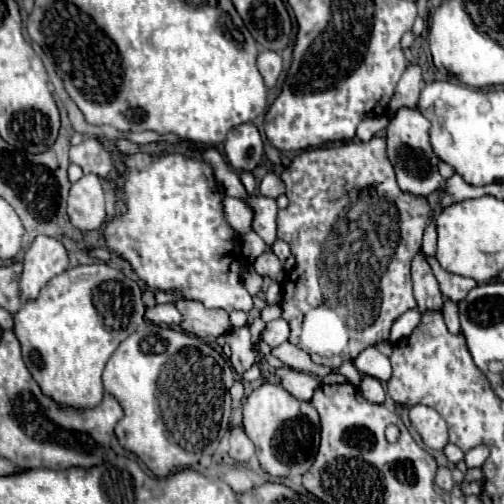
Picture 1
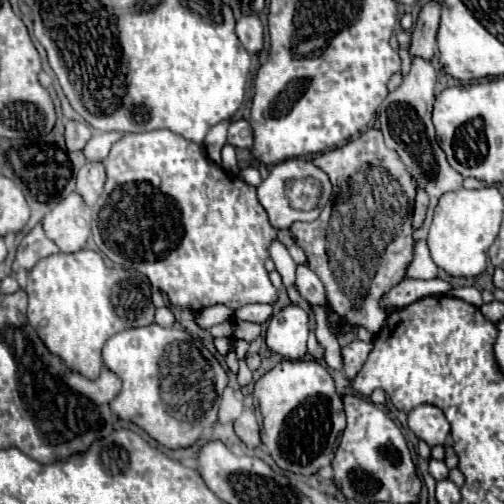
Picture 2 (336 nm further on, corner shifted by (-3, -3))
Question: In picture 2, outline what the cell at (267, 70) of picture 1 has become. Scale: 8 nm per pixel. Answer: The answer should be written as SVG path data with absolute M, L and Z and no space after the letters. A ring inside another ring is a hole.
M256 14L240 16L236 22L236 34L248 52L254 52L254 54L260 52L260 48L264 44L264 28Z

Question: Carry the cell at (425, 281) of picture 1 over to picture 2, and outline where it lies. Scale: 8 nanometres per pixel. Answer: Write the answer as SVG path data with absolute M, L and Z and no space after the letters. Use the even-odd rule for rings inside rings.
M416 188L416 202L414 202L414 220L412 226L420 228L424 216L426 216L426 208L428 208L428 194L422 188Z

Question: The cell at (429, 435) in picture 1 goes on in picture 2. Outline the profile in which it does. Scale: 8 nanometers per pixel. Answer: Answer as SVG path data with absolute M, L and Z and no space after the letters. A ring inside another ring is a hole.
M420 404L408 414L408 428L422 440L428 442L428 446L444 444L450 434L450 424L444 416L444 412L438 406Z

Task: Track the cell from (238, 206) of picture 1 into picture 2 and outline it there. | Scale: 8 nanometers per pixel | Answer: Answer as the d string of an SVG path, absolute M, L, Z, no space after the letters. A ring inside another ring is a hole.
M274 240L272 248L270 248L270 258L274 260L276 270L282 274L284 286L290 288L294 284L294 276L296 276L296 262L290 258L288 250L278 240Z

